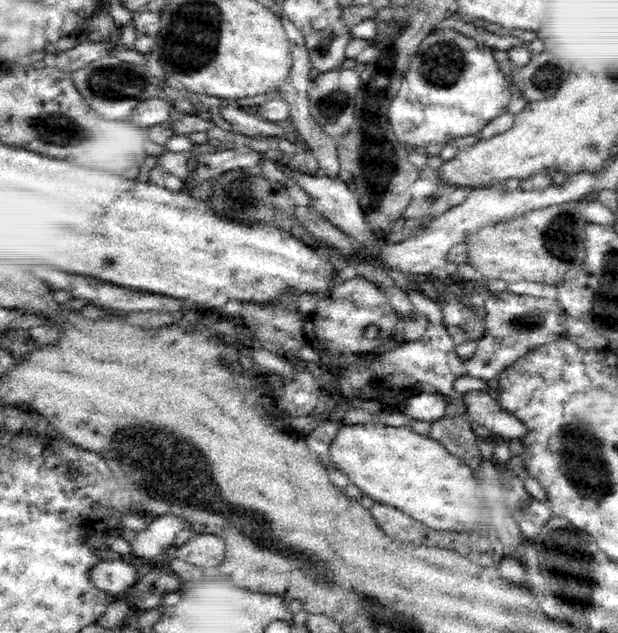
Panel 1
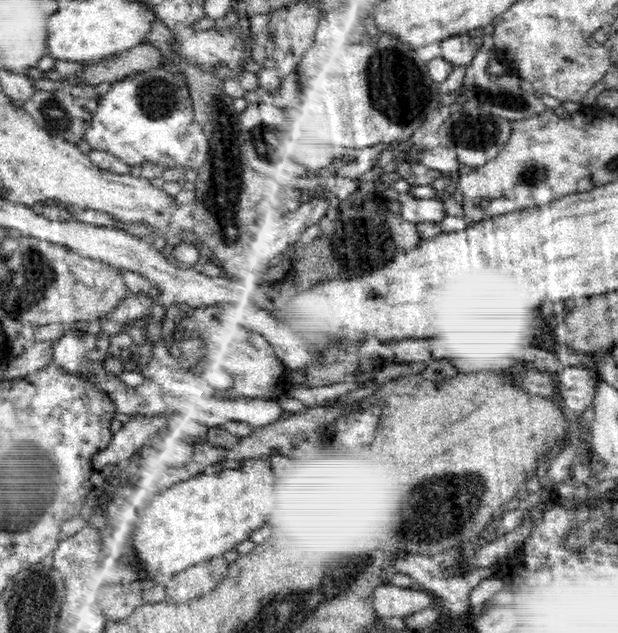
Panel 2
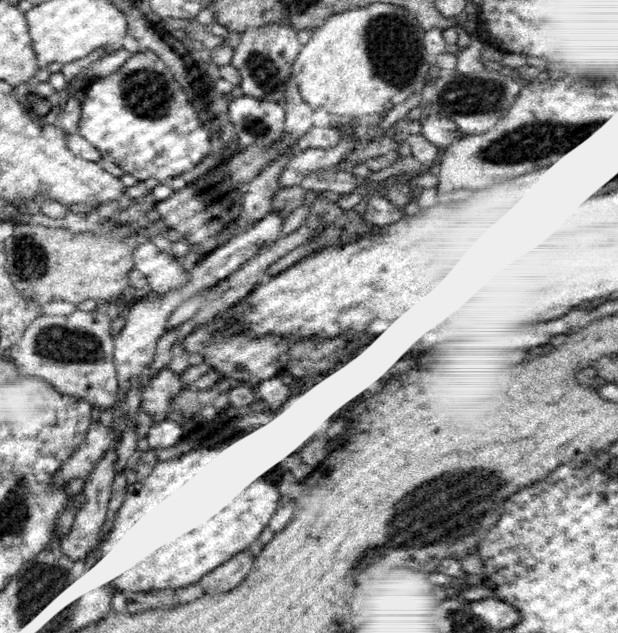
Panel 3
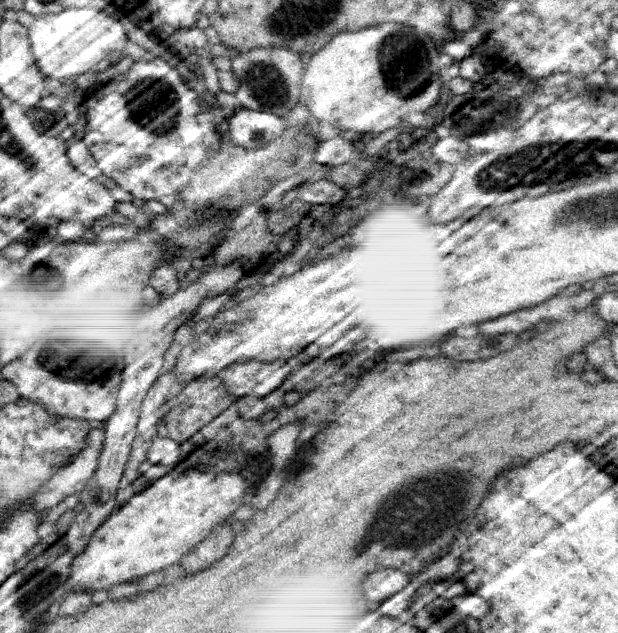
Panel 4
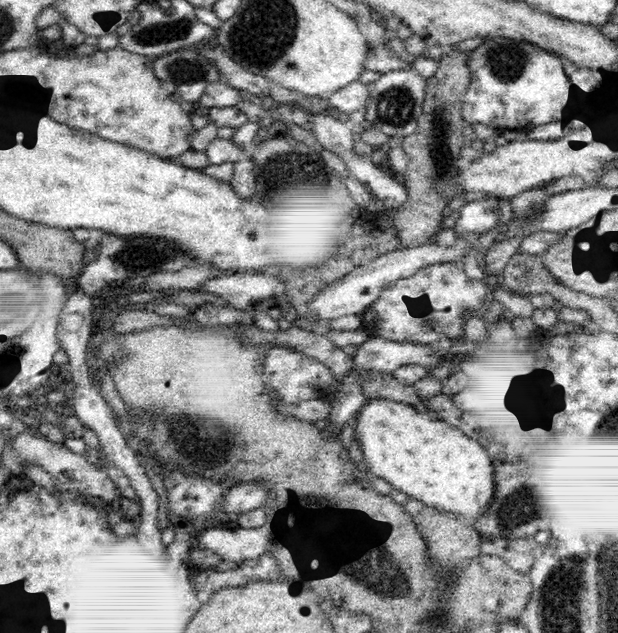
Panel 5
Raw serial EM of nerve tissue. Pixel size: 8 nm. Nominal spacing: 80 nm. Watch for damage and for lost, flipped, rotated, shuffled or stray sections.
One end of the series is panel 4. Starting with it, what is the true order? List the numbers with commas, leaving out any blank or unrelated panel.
4, 3, 1, 2, 5

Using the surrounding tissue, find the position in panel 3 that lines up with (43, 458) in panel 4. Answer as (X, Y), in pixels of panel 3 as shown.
(43, 448)

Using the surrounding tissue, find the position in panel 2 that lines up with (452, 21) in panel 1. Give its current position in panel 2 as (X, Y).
(146, 55)

